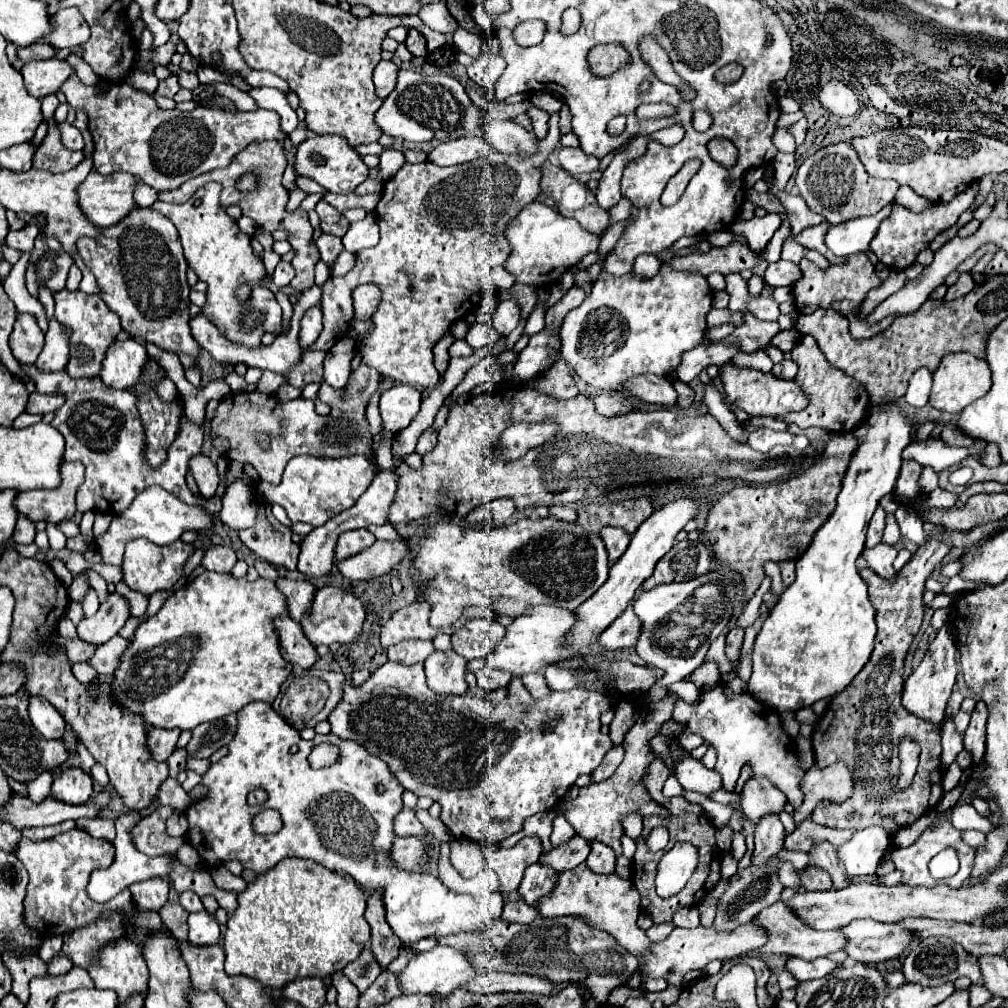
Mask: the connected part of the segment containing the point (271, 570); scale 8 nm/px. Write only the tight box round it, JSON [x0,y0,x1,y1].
[254,560,278,581]

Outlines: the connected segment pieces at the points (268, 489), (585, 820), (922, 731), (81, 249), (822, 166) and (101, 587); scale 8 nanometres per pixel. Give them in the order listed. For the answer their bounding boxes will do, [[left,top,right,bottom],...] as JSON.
[[257,454,375,526],[555,694,677,856],[811,536,951,828],[77,208,199,354],[795,142,899,224],[87,570,109,602]]

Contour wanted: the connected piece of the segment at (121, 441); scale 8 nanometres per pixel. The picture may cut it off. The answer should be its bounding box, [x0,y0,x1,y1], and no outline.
[23,366,222,514]

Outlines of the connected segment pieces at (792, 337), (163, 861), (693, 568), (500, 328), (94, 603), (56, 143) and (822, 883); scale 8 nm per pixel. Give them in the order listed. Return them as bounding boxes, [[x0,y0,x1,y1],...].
[[771,328,797,352],[87,812,169,902],[641,542,711,590],[493,300,521,336],[83,590,99,616],[35,118,83,172],[801,866,831,890]]

